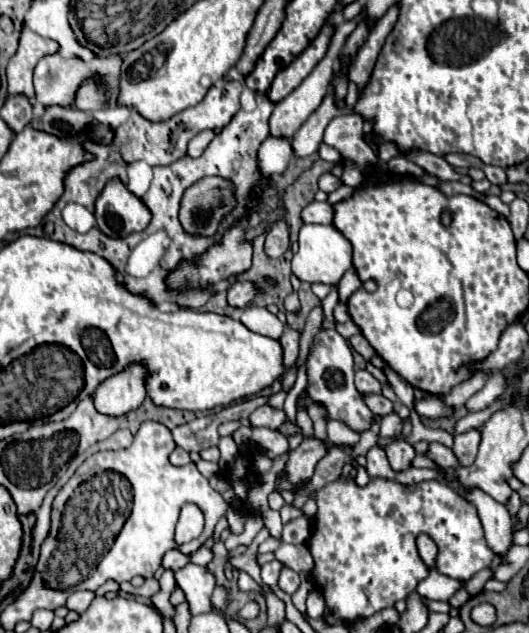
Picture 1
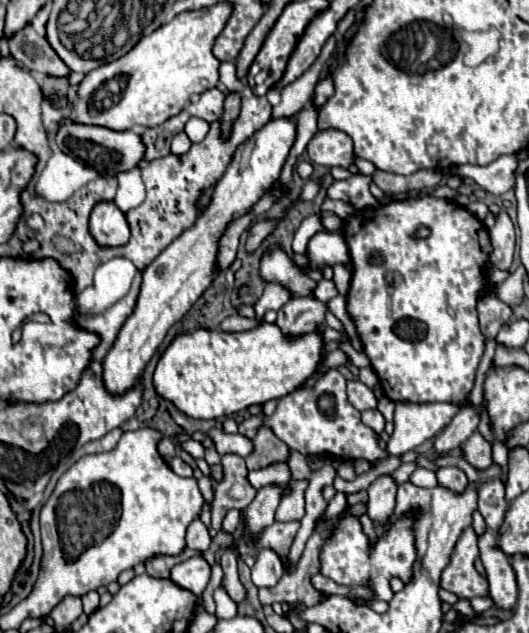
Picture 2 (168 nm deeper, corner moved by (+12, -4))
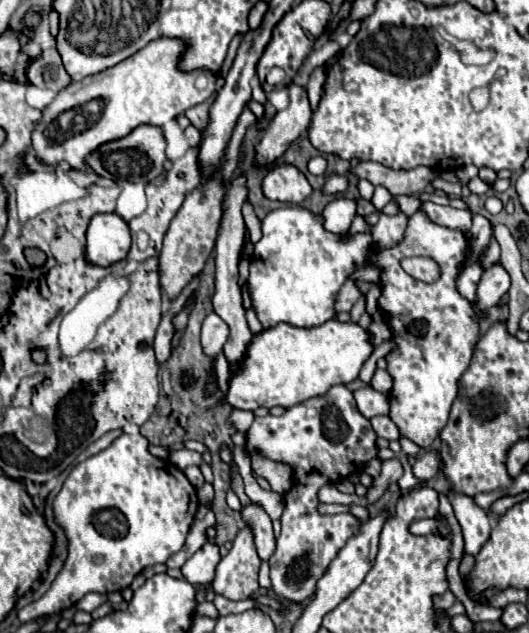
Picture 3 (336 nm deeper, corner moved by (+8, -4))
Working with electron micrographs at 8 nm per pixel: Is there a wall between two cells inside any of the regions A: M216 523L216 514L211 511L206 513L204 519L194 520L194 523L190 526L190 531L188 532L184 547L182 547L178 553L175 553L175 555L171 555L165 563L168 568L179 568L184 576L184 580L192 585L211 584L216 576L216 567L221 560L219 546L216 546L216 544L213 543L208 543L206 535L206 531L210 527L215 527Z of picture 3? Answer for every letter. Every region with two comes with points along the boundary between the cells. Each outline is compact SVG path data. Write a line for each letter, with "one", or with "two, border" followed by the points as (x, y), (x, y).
A: two, border (207, 542), (193, 554), (179, 568)

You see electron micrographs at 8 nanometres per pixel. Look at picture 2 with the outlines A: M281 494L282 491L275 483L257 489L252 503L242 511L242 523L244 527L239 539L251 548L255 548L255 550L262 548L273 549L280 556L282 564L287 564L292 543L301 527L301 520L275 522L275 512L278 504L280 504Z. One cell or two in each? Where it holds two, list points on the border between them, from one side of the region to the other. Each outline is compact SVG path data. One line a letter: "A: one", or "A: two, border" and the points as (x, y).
A: two, border (275, 522), (272, 522), (260, 533), (260, 536), (254, 543), (255, 547)

